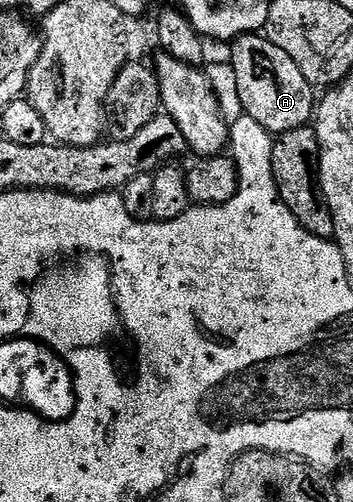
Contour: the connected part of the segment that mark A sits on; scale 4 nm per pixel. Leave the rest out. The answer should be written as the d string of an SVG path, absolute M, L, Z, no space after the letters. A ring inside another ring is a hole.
M249 34L239 37L231 48L230 63L238 78L238 94L246 115L254 122L262 122L268 132L279 134L305 127L313 119L318 104L318 96L312 93L314 86L282 46L274 46L267 35Z

